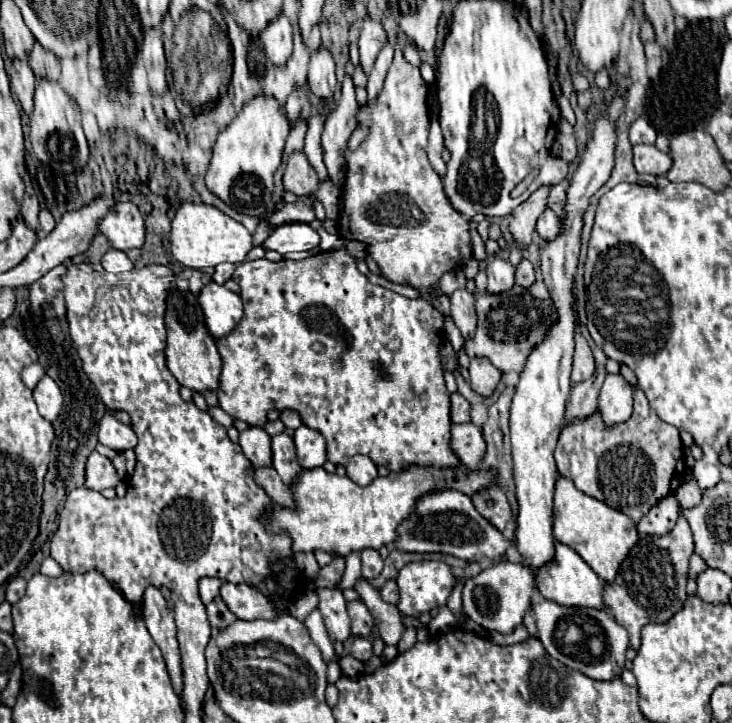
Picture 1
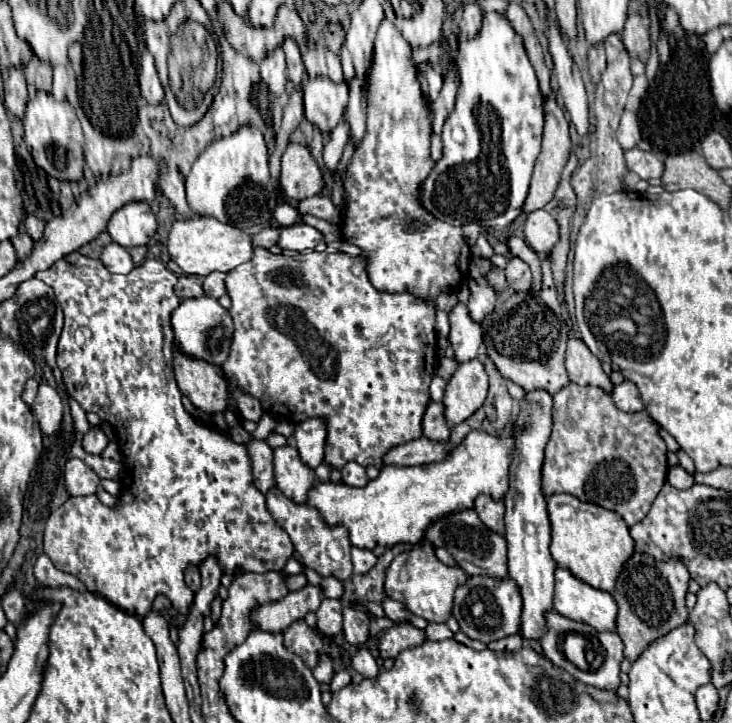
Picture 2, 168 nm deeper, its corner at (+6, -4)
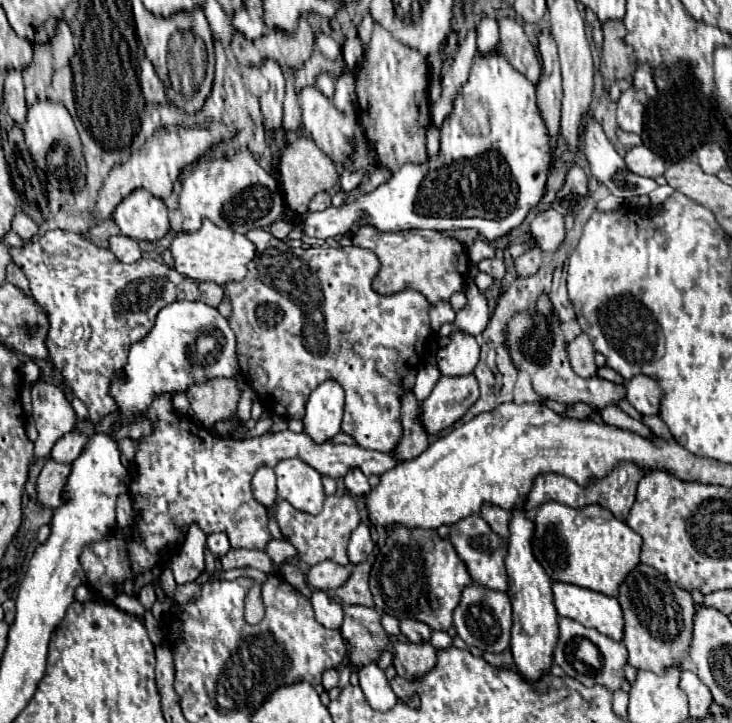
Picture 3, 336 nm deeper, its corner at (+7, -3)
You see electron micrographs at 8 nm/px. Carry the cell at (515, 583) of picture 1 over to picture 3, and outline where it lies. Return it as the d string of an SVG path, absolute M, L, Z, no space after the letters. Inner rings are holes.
M469 585L463 591L463 599L459 603L459 607L455 609L455 629L457 635L473 647L479 647L481 651L493 651L493 653L501 653L509 649L509 641L511 641L511 603L509 603L509 595L501 593L501 591L493 591L493 589L485 589L481 585Z

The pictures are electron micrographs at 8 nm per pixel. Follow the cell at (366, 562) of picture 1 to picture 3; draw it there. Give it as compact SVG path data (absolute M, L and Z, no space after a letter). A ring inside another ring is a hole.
M361 523L353 531L353 535L349 539L349 561L355 563L355 565L361 563L361 561L365 561L371 555L373 549L375 549L375 543L369 537L369 525Z

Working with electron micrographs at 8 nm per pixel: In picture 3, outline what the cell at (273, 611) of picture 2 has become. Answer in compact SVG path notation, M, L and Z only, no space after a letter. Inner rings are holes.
M321 561L317 565L313 565L307 573L307 583L313 589L321 589L321 591L331 591L337 587L345 585L345 579L349 579L349 571L353 571L353 563L347 565L339 565L333 561Z

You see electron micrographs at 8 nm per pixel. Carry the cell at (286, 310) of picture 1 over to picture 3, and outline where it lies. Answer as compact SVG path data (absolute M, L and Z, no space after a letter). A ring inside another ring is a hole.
M253 229L247 233L247 239L255 245L255 257L249 263L249 273L243 281L235 281L235 283L227 283L225 285L225 293L231 301L233 307L233 315L229 319L229 325L237 337L237 361L239 361L239 369L243 373L243 377L247 379L247 383L255 389L255 393L259 395L259 401L263 403L263 407L269 405L269 409L275 415L281 415L285 419L299 419L303 417L303 409L307 403L309 393L323 381L327 379L335 379L343 385L345 389L345 417L343 417L343 425L341 431L345 431L347 435L351 435L357 445L361 445L363 449L373 449L373 451L391 451L395 447L395 443L399 441L403 429L401 429L401 395L405 391L409 391L415 383L415 375L423 365L423 347L427 337L431 335L431 327L429 327L429 301L413 289L405 289L399 291L395 295L379 295L371 289L371 281L379 271L379 259L373 251L369 249L361 249L361 247L309 247L309 249L293 249L289 247L285 241L273 237L269 231L265 229Z

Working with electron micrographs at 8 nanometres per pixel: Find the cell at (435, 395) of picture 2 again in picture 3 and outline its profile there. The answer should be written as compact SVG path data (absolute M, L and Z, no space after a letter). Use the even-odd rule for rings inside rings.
M425 365L425 367L417 373L417 379L415 379L415 387L413 387L415 397L417 397L419 401L425 399L425 397L431 393L431 389L433 389L433 385L437 383L439 377L441 377L441 373L437 371L435 365Z

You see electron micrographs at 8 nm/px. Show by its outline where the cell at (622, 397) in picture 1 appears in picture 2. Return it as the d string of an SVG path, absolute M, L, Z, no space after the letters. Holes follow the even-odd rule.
M624 380L618 386L612 386L610 396L612 396L616 408L622 410L622 412L638 412L638 410L644 408L638 388L632 382L628 382L628 380Z

